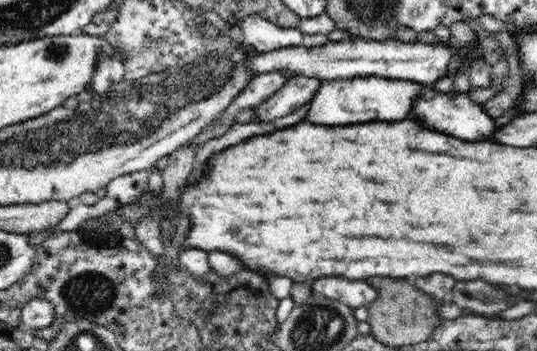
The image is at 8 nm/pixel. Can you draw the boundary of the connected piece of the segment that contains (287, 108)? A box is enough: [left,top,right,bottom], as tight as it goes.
[252,75,322,123]

